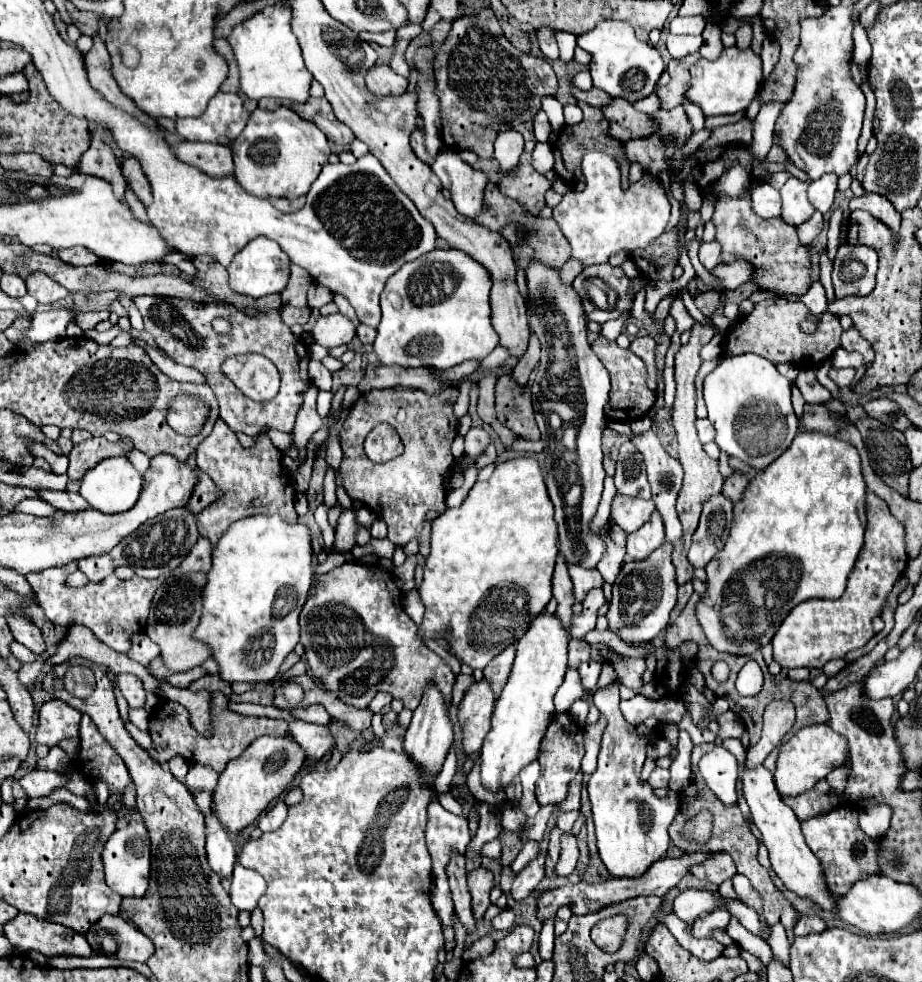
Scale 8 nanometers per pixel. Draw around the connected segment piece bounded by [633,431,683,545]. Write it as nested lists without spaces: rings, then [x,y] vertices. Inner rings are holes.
[[[647,431],[643,437],[635,437],[633,441],[635,441],[635,447],[641,451],[641,455],[645,457],[647,475],[649,475],[649,483],[651,483],[651,489],[653,489],[653,501],[655,501],[655,507],[657,507],[663,523],[665,523],[665,541],[675,545],[683,537],[683,529],[681,529],[681,523],[679,523],[677,511],[675,511],[675,499],[677,499],[677,493],[681,489],[681,481],[683,481],[683,469],[681,469],[679,461],[673,459],[661,447],[661,443],[657,441],[653,431]]]

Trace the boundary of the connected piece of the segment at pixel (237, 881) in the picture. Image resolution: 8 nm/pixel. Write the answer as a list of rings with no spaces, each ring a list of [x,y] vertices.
[[[241,863],[235,865],[229,893],[231,893],[233,905],[239,911],[253,911],[261,895],[265,895],[265,891],[267,891],[267,883],[257,871],[247,869]]]

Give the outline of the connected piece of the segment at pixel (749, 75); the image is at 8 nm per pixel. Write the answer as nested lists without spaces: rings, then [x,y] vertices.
[[[737,47],[723,49],[721,57],[715,61],[699,59],[689,71],[689,87],[685,91],[685,101],[695,103],[701,107],[705,117],[713,115],[731,115],[745,111],[757,89],[761,85],[761,59],[751,51],[739,51]]]

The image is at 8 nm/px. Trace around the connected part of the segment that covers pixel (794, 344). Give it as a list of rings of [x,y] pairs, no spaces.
[[[787,299],[761,301],[761,303],[755,305],[755,309],[749,313],[749,317],[741,317],[737,327],[729,335],[725,335],[723,353],[713,361],[703,361],[701,363],[701,369],[699,369],[697,379],[695,379],[697,417],[699,419],[707,417],[707,409],[705,409],[705,401],[703,401],[703,379],[713,371],[713,367],[717,367],[719,359],[725,359],[725,357],[731,357],[731,355],[755,353],[755,355],[761,355],[761,357],[769,359],[771,363],[793,363],[797,367],[811,367],[813,363],[827,361],[833,355],[833,351],[837,351],[841,347],[839,339],[841,339],[843,329],[841,329],[839,317],[825,311],[817,321],[815,333],[803,333],[801,331],[801,321],[805,321],[807,317],[809,317],[809,311],[807,311],[805,303],[801,303],[801,301],[793,303],[793,301],[787,301]]]

